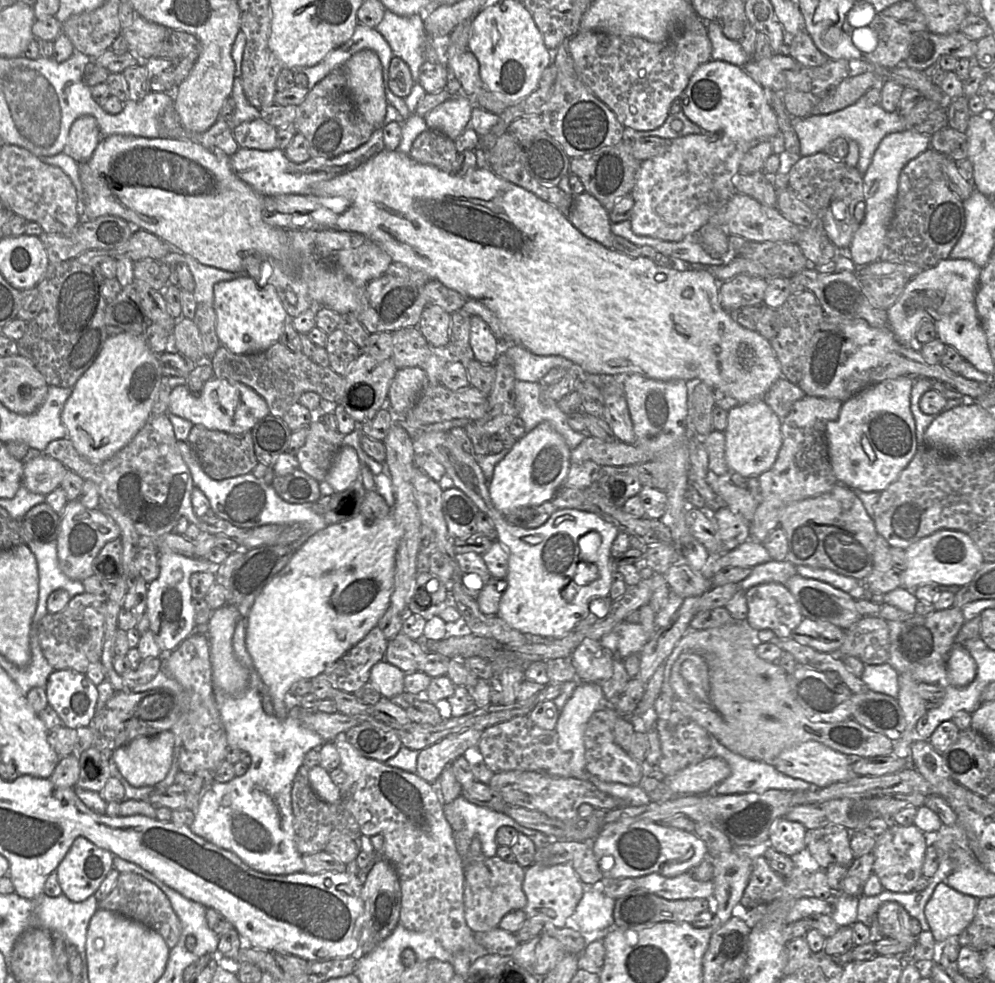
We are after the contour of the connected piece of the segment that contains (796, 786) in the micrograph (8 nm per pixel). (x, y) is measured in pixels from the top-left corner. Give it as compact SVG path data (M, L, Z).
M709 734L709 738L716 751L716 756L724 759L731 768L730 775L720 782L710 792L715 795L726 795L726 794L745 794L745 793L763 793L770 789L780 790L800 790L800 791L813 791L819 789L814 784L806 782L801 779L792 778L788 775L777 770L772 764L765 763L762 761L751 760L745 758L725 747L715 736Z

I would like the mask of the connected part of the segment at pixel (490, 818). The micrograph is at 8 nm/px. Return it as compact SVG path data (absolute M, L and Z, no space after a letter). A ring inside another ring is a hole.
M462 795L457 797L450 804L452 804L453 809L464 821L463 829L454 832L457 851L464 861L474 837L480 839L481 851L485 857L495 856L499 847L495 838L496 832L503 826L514 827L519 833L528 836L537 849L545 846L549 842L559 841L559 838L549 838L541 832L531 830L519 824L502 812L497 812L490 808L474 804Z

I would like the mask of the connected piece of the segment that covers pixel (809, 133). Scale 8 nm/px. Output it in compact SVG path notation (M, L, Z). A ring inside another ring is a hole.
M866 96L861 97L856 103L830 114L792 118L791 125L799 139L801 157L822 152L828 143L838 137L855 140L860 146L860 158L856 167L862 175L869 168L873 156L884 137L907 130L898 112L887 112L880 104L869 103Z

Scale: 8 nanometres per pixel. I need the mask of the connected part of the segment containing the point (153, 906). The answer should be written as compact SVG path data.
M120 873L111 893L98 902L98 909L123 915L152 928L162 936L170 949L175 946L181 933L179 918L165 893L149 880L135 873Z

